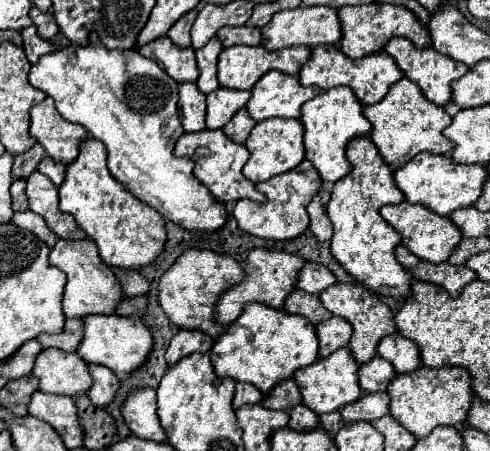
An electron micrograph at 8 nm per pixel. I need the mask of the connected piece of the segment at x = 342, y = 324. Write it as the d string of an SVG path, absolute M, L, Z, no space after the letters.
M332 317L316 327L320 339L320 357L328 357L332 351L342 349L350 343L352 325L342 317Z

